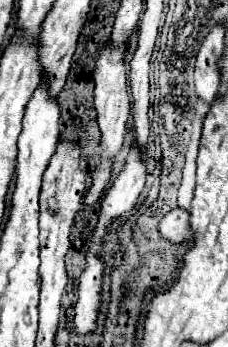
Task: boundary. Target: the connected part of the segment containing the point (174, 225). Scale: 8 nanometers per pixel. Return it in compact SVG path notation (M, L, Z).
M175 208L163 216L163 220L157 224L159 234L169 242L187 242L191 240L191 228L189 228L189 212L183 208Z

